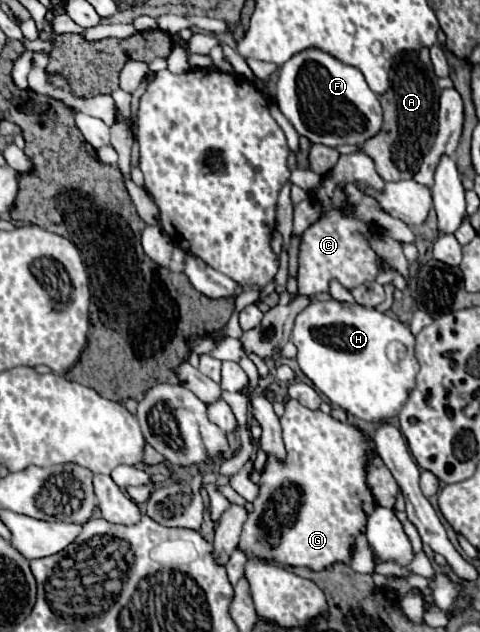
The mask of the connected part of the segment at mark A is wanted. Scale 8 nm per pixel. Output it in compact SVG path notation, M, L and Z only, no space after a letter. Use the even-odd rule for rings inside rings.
M403 52L399 60L395 60L395 68L391 74L391 88L381 96L383 106L383 128L381 132L367 140L361 150L375 160L377 172L385 182L411 180L423 162L425 152L435 142L437 134L437 112L439 112L439 94L437 76L431 68L427 68L417 56Z

